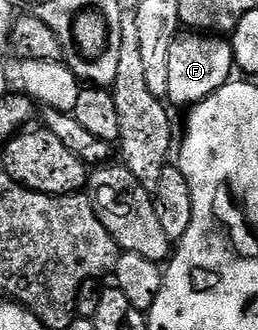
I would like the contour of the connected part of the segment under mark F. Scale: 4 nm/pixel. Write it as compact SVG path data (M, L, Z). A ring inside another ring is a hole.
M180 33L175 36L173 45L169 45L169 89L166 98L182 109L190 108L227 84L232 78L231 71L235 70L235 54L226 38L215 33Z

